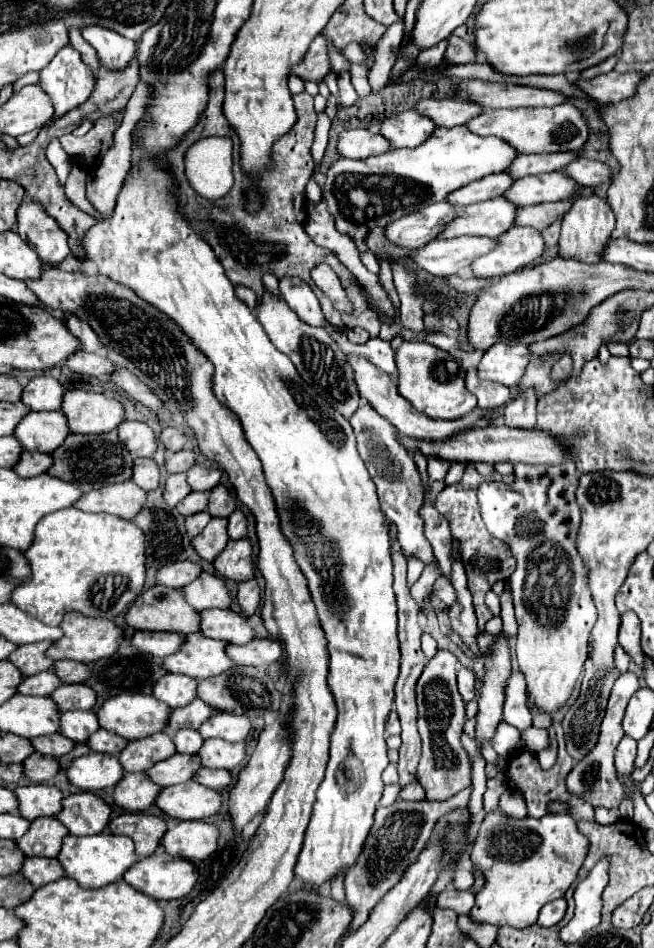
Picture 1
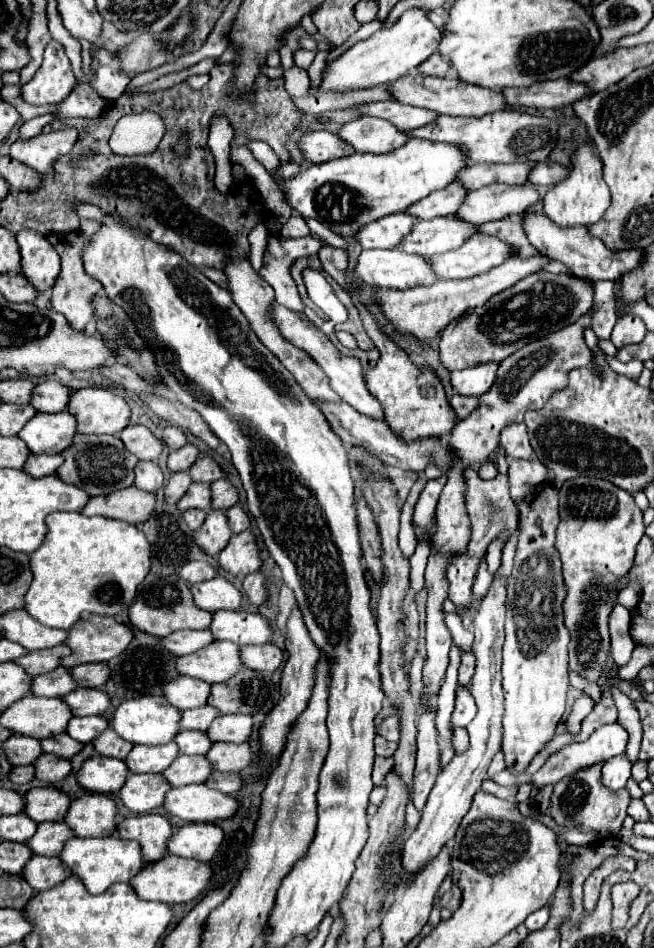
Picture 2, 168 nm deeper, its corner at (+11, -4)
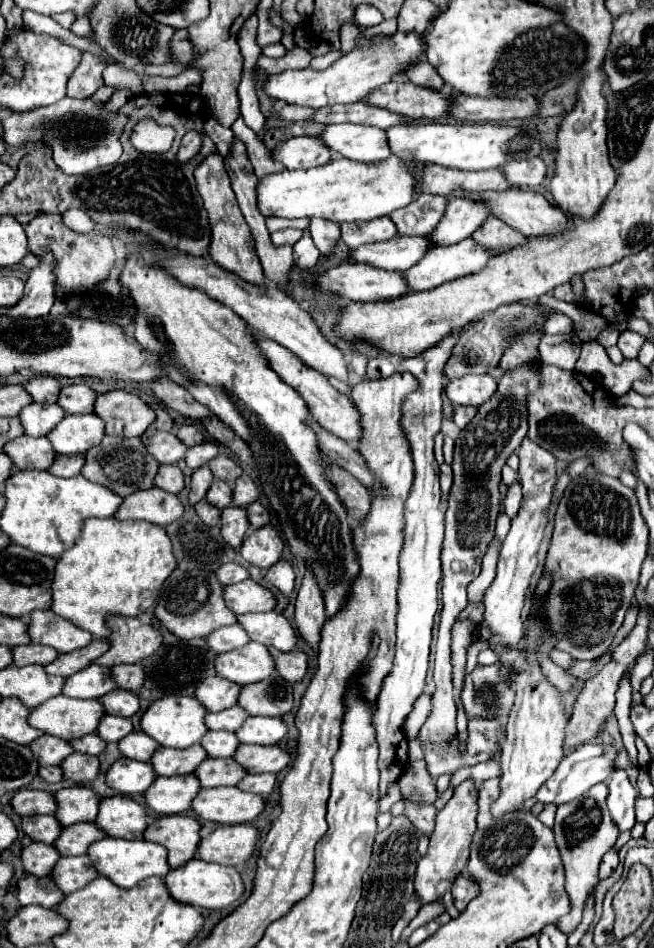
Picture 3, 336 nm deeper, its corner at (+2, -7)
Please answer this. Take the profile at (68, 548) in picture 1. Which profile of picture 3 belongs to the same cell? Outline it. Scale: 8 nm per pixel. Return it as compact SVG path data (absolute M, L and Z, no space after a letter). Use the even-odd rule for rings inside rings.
M113 517L85 519L75 545L57 559L51 583L51 611L79 629L89 631L93 639L101 639L103 635L99 633L109 633L105 625L107 615L137 617L149 609L173 569L175 557L163 527L147 521L119 521Z

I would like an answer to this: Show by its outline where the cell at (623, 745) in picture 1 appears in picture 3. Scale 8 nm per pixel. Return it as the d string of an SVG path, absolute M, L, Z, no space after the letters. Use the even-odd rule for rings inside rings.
M615 769L607 781L609 781L609 797L607 797L609 813L615 819L619 831L629 831L635 825L633 803L637 799L637 789L629 783L625 769Z

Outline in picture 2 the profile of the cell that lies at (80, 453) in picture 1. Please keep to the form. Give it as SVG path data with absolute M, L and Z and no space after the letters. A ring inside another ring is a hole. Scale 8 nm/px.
M78 436L78 438L70 448L62 452L64 464L58 468L58 474L64 482L86 490L90 496L110 494L114 490L122 490L134 484L134 468L140 460L126 450L126 446L118 436Z

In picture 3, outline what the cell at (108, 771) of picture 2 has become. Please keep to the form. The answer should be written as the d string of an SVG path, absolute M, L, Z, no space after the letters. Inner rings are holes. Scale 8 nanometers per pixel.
M117 759L105 775L105 783L121 795L137 795L147 791L149 783L155 779L155 771L151 771L149 763L133 761L133 759Z

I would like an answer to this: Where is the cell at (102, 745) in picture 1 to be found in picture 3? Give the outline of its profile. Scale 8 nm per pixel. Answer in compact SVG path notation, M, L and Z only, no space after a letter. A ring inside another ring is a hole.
M131 731L117 743L117 747L123 757L129 757L135 761L149 761L157 743L141 731Z

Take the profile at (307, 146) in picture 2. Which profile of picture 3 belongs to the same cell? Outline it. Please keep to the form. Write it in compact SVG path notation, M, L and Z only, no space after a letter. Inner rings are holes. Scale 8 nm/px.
M293 137L273 149L273 157L287 169L311 169L331 163L333 151L321 137Z

